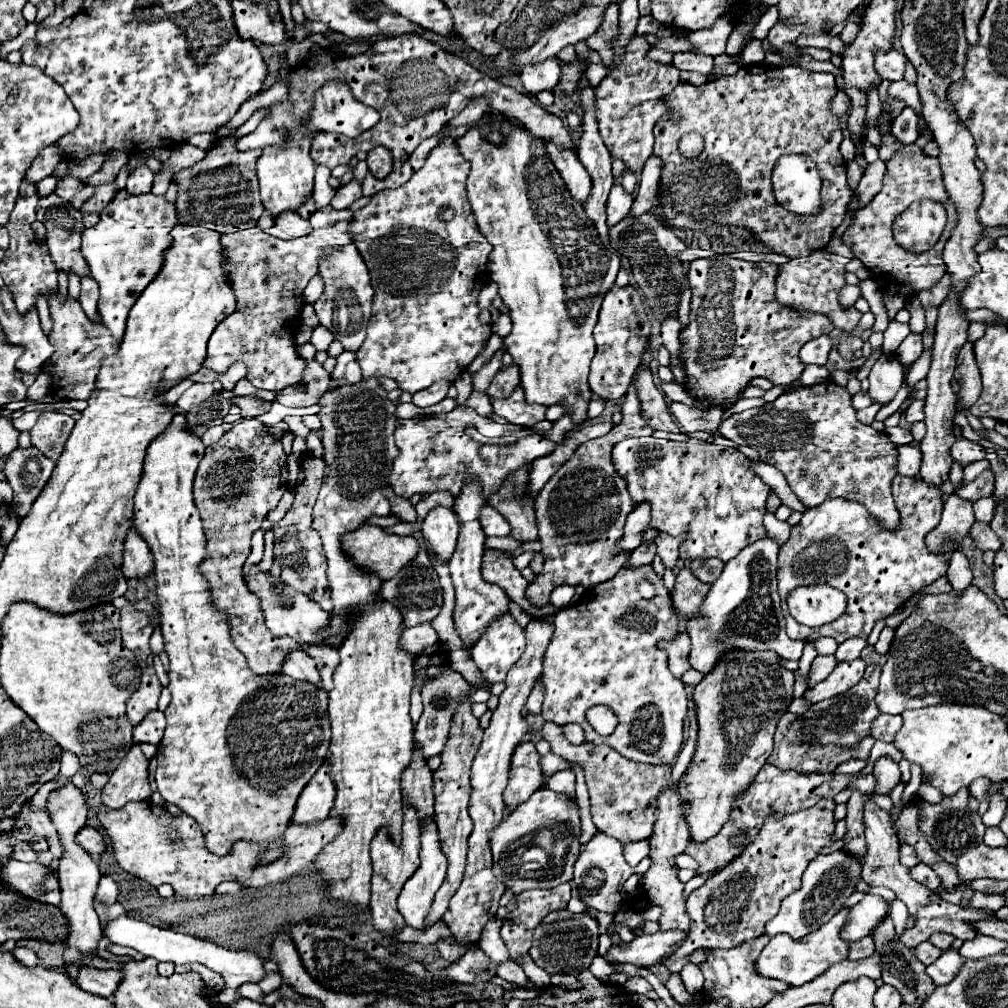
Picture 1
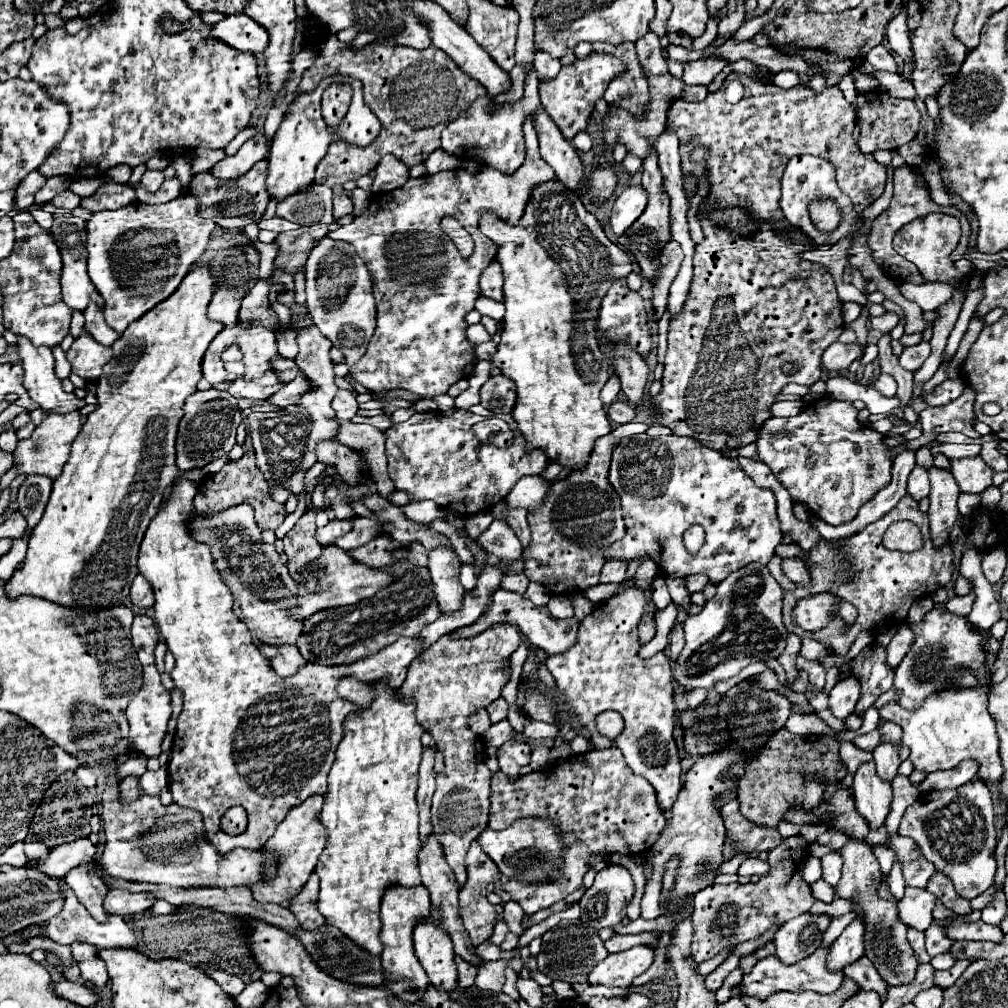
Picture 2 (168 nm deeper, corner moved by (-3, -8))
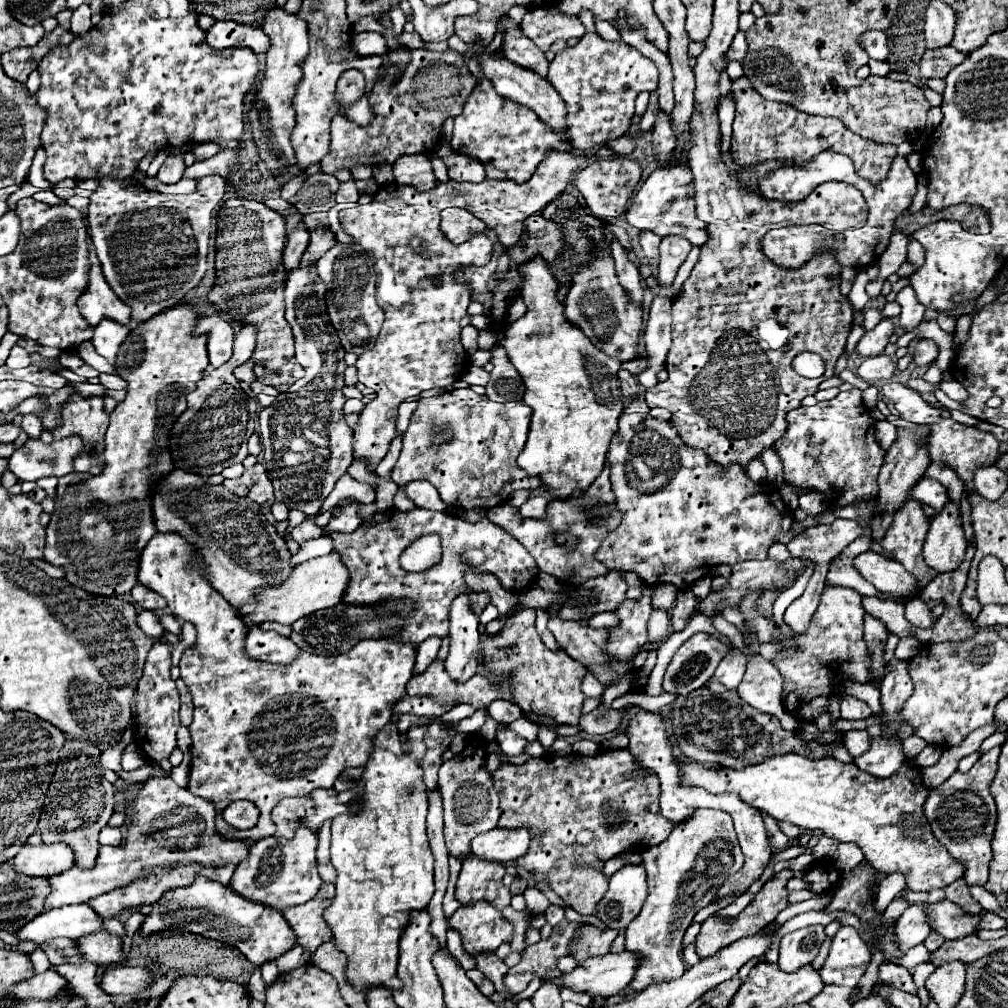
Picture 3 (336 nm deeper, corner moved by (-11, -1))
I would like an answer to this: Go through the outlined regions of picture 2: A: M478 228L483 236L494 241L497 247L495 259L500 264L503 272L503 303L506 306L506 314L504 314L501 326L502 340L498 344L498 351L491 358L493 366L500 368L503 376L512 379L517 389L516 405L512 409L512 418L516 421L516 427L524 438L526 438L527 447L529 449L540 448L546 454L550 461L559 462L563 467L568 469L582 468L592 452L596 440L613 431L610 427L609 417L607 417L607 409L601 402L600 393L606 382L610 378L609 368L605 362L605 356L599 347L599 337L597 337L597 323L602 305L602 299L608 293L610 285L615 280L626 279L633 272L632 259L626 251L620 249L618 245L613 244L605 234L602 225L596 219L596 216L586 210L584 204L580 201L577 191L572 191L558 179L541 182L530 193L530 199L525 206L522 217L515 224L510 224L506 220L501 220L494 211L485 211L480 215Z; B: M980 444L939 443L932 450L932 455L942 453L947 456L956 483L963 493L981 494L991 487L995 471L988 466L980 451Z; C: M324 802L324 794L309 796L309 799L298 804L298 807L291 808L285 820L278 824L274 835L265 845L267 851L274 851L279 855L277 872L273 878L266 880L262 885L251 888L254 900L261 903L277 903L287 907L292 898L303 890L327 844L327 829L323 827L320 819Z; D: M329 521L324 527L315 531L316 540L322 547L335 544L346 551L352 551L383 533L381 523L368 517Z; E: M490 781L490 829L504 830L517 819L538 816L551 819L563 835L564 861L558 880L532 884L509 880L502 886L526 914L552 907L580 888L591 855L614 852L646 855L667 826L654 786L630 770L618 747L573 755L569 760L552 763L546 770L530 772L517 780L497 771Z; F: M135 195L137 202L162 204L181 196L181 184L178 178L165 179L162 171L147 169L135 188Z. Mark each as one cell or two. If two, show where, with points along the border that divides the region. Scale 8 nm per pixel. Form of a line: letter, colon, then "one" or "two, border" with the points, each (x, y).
A: one
B: two, border (979, 455), (964, 458), (949, 460)
C: one
D: two, border (354, 520), (351, 528), (333, 543)
E: one
F: two, border (165, 179), (156, 191), (149, 191), (139, 185)

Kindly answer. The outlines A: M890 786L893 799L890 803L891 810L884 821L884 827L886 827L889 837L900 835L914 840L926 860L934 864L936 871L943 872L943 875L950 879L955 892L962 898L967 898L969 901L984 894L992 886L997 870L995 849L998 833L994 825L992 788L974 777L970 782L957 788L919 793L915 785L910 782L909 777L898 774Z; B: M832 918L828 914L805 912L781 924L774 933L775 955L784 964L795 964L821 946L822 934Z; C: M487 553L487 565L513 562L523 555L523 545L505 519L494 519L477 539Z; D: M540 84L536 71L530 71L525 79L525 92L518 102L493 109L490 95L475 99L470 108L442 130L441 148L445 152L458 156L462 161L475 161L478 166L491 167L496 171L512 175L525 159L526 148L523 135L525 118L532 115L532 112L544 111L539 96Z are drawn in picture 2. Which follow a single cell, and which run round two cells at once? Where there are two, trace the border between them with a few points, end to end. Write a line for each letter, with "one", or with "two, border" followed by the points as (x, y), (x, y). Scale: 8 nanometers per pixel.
A: two, border (920, 793), (904, 810), (897, 830), (898, 834)
B: one
C: one
D: one

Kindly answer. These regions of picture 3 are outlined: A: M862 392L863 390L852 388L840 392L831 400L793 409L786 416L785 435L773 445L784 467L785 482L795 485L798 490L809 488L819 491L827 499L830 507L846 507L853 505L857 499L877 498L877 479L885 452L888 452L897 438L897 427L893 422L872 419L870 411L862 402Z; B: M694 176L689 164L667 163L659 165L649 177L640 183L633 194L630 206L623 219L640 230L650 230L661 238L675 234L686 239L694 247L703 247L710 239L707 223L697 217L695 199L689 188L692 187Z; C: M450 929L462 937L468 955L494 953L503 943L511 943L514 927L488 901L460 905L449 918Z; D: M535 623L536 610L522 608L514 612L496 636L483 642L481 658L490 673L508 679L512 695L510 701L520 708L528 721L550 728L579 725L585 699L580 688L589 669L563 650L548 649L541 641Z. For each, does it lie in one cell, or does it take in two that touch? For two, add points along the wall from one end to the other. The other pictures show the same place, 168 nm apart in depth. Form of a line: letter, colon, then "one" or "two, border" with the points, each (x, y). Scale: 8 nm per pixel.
A: two, border (875, 421), (872, 434), (885, 451)
B: one
C: one
D: one

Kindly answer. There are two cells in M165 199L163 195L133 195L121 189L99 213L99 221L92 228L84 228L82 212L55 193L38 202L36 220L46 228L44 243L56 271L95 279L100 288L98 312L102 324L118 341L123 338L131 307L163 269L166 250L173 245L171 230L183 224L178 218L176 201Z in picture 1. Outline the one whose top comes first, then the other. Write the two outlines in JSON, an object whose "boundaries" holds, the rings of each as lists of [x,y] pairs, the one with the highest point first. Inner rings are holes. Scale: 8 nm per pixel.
{"boundaries":[[[[120,190],[115,198],[103,208],[99,213],[99,221],[92,225],[92,228],[84,228],[82,234],[81,255],[88,264],[90,277],[95,279],[95,283],[100,288],[98,299],[98,312],[102,319],[102,324],[109,328],[110,334],[118,341],[123,338],[126,329],[126,320],[131,307],[138,300],[143,290],[158,277],[163,269],[166,259],[166,250],[173,245],[171,230],[173,227],[182,225],[179,221],[176,201],[167,201],[163,195],[153,193],[133,195],[127,190]]],[[[51,193],[51,195],[39,199],[36,220],[43,223],[46,228],[46,241],[44,243],[48,247],[56,271],[74,272],[79,277],[90,276],[88,264],[81,255],[82,234],[84,232],[82,212],[73,208],[68,200]]]]}

